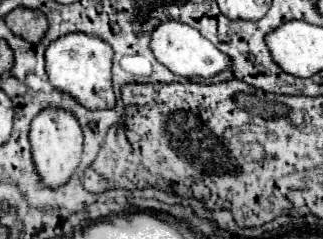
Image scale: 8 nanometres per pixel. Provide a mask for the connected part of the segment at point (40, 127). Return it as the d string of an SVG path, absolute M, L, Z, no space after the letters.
M45 107L31 121L29 141L31 141L33 161L41 181L47 187L59 187L61 183L67 183L67 179L77 169L81 153L83 153L83 131L79 127L77 117L71 111L61 107Z

